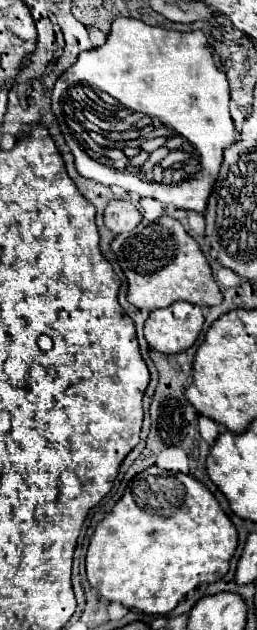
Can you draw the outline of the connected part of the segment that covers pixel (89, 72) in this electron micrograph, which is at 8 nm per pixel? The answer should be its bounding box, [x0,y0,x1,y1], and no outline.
[66,18,234,212]

